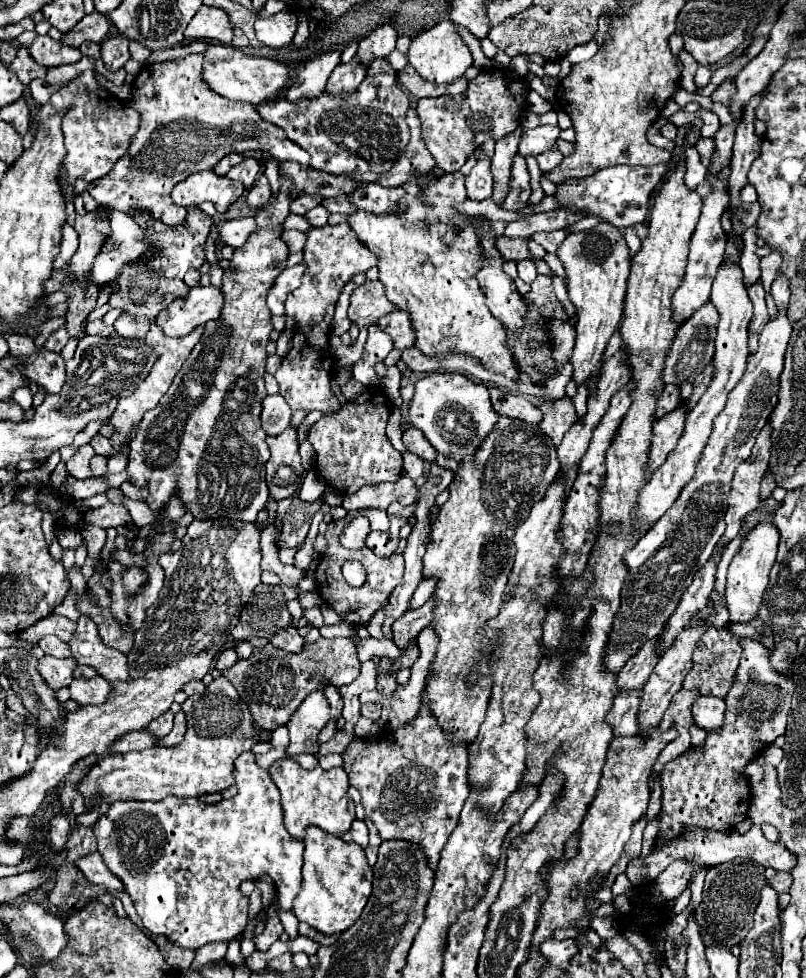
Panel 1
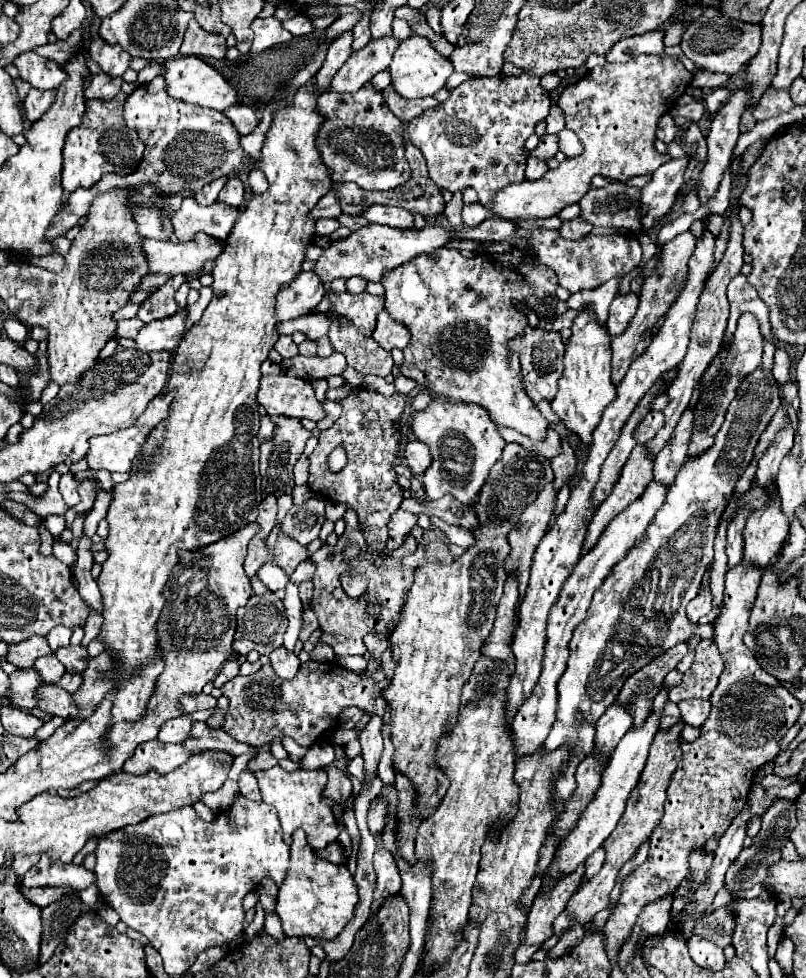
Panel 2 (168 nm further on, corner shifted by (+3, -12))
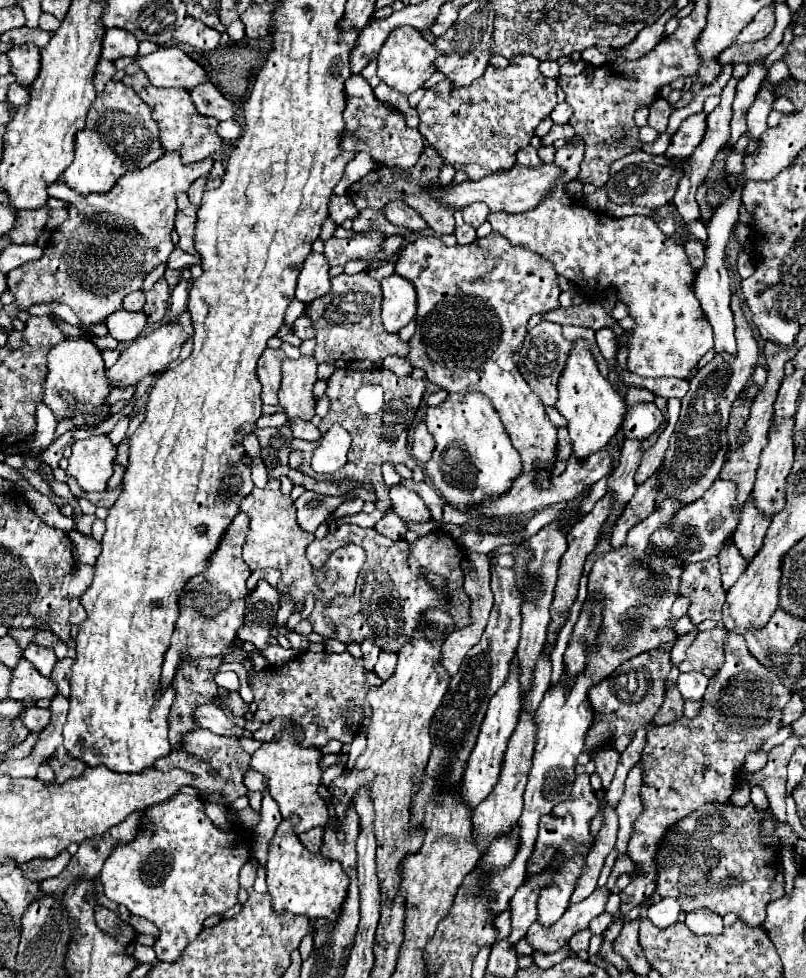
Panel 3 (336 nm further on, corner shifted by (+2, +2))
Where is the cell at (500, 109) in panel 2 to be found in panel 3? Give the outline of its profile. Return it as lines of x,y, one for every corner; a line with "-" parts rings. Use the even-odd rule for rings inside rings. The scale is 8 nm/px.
516,56
510,60
508,68
494,68
488,66
484,76
474,80
470,86
454,86
450,80
438,82
436,86
428,88
424,98
418,104
420,114
420,134
426,142
436,148
444,164
454,166
456,172
464,172
468,180
480,180
488,174
498,170
508,170
516,164
516,152
530,144
534,136
534,128
540,120
544,120
552,108
556,106
556,80
546,78
538,70
538,60
532,56

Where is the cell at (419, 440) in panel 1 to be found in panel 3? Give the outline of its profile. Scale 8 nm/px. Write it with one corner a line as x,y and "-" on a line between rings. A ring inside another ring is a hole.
420,422
420,424
416,426
414,434
412,434
412,456
414,456
420,464
424,464
424,462
430,460
432,448
434,448
434,438
432,438
432,434
428,434
426,424

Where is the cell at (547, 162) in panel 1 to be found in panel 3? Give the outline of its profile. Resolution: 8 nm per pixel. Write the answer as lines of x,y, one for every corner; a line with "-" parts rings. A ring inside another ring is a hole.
526,146
522,148
518,154
516,154
516,162
518,164
524,164
524,166
538,166
542,164
540,156
538,156
538,150
534,146

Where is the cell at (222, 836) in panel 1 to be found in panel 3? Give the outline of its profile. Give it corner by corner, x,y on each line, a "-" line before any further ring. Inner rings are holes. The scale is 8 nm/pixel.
174,794
172,798
148,806
142,812
140,830
132,842
116,844
106,858
100,878
108,900
124,904
130,914
142,916
160,928
154,952
162,962
176,962
184,948
202,932
206,918
224,914
238,902
238,872
250,860
252,842
242,828
218,828
204,812
204,804
196,796

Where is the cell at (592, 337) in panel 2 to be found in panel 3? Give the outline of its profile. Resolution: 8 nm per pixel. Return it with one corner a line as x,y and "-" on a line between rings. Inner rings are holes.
582,338
574,340
574,348
560,376
558,390
560,390
560,396
558,396
556,408
568,420
568,432
574,444
576,458
586,458
588,454
602,450
608,444
608,440
616,434
616,428
620,428
626,408
618,392
614,390
614,386
600,374
598,362
590,346
586,344
586,340

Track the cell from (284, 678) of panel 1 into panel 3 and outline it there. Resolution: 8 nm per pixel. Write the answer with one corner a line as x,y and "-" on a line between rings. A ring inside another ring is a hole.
306,651
298,654
292,664
280,668
266,666
258,672
250,658
244,658
242,666
246,668
254,702
258,704
252,724
266,724
276,716
288,716
294,720
294,732
298,732
300,746
312,748
326,746
332,738
352,742
368,710
368,690
382,682
374,672
364,668
364,658
354,658
348,651
340,654

